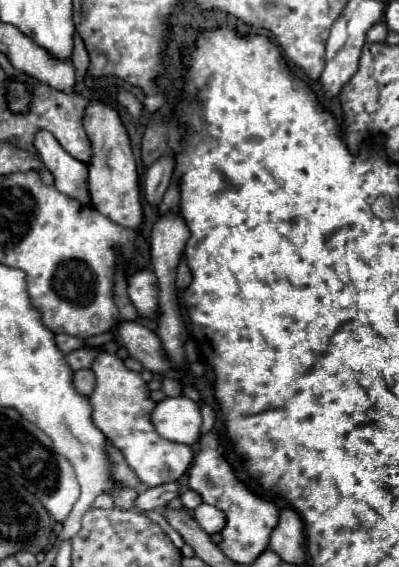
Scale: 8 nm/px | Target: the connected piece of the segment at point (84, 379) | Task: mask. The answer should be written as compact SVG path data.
M79 369L73 373L73 387L81 395L91 395L95 389L95 375L91 369Z

